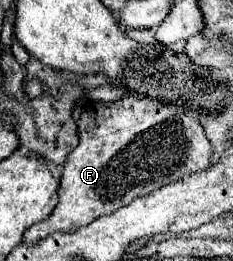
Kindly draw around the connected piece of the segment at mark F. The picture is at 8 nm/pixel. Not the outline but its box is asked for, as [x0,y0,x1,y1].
[24,96,210,242]

